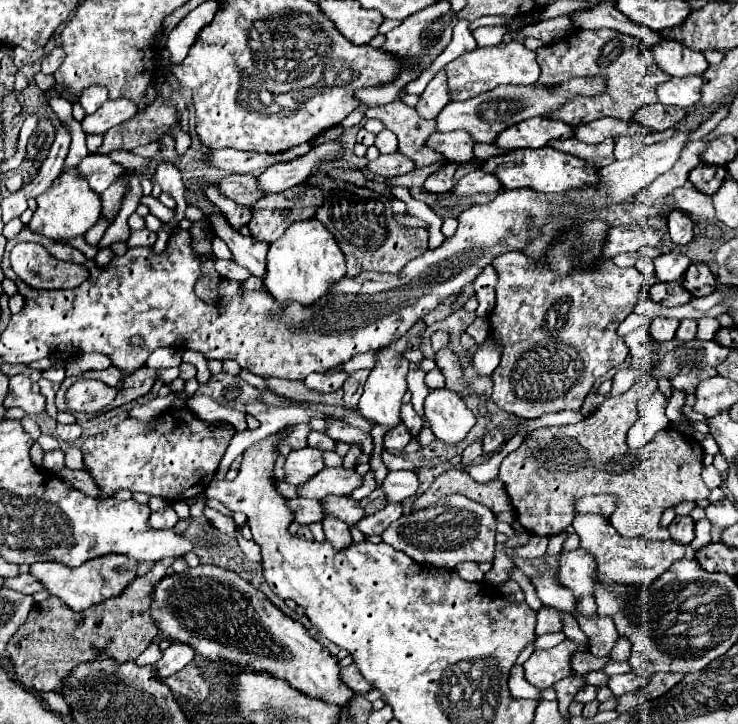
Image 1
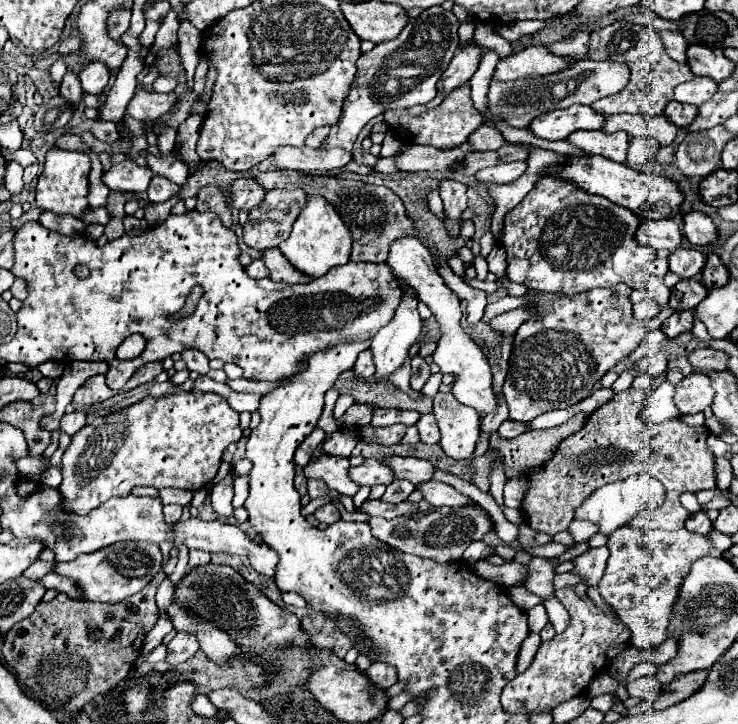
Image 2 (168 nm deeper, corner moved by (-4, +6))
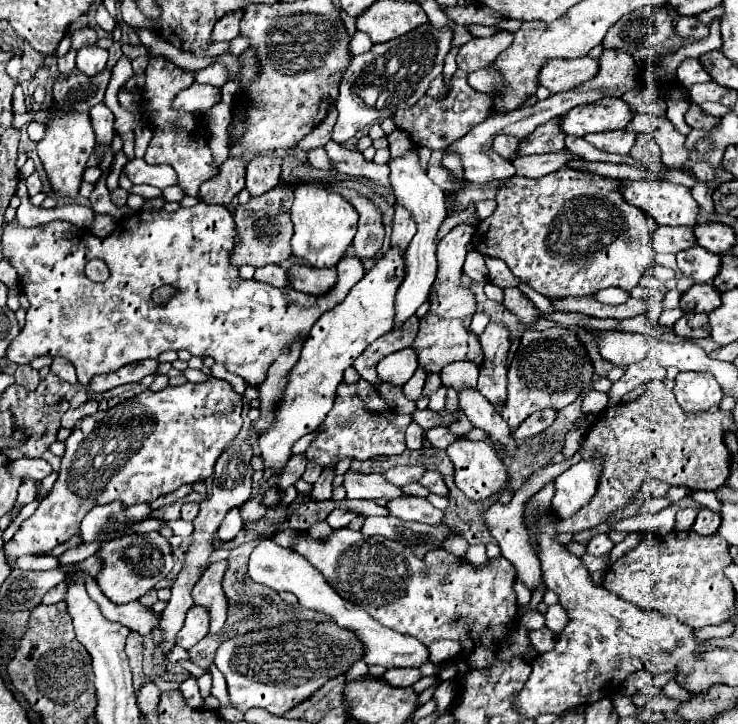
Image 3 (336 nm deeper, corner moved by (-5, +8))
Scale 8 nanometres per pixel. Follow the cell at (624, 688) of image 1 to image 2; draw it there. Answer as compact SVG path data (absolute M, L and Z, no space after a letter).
M650 676L626 682L624 686L626 686L630 696L636 696L636 698L648 700L648 702L654 702L658 698L658 694L660 694L660 682L656 678L650 678Z

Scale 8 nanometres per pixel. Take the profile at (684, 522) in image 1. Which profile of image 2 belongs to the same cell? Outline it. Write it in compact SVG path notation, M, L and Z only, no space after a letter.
M698 510L698 512L690 514L690 518L686 520L686 530L696 532L696 534L708 534L712 530L712 522L708 520L706 512Z

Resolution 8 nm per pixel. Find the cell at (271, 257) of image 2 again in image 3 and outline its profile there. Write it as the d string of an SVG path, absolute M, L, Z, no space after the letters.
M293 266L289 270L289 282L295 290L305 294L325 294L337 284L337 268L307 268L307 266Z

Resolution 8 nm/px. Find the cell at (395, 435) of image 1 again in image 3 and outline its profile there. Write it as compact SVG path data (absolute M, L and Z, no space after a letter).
M365 380L357 382L341 382L337 388L337 398L333 410L327 414L321 428L317 428L319 436L309 444L305 456L323 468L337 464L343 458L351 460L369 460L375 456L397 456L405 450L405 430L411 424L411 416L405 414L377 414L365 412L365 400L383 400L373 384Z

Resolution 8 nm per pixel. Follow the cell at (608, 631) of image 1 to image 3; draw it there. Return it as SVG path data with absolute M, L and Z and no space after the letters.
M475 544L475 546L469 546L467 548L467 552L465 552L465 558L471 562L471 564L475 564L475 566L479 566L481 562L483 564L487 564L487 554L485 554L485 546L481 546L481 544Z

